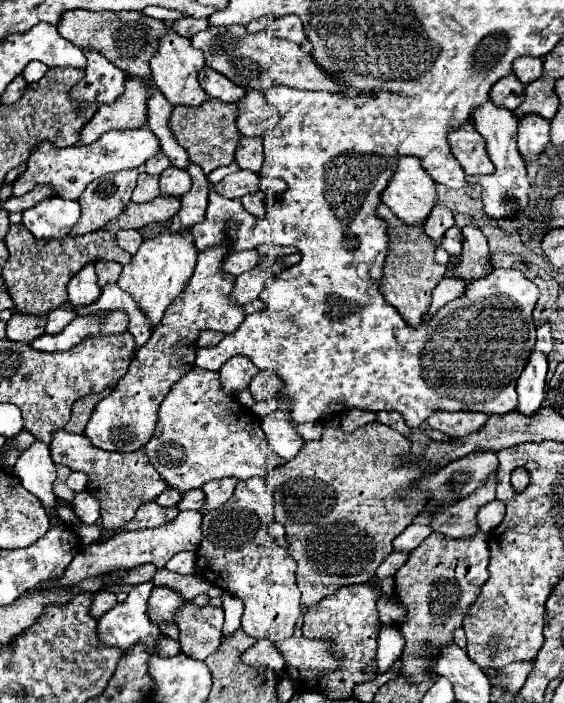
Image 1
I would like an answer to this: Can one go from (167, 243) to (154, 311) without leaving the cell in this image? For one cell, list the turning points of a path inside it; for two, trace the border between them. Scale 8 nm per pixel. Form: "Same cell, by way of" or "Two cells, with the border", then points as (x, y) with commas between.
Same cell, by way of (150, 286)

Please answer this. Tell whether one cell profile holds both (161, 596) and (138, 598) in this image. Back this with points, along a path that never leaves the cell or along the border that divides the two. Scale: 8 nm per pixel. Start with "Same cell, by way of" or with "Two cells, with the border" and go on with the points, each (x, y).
Two cells, with the border (155, 586), (149, 598), (148, 613), (151, 617), (151, 620), (153, 622), (158, 623)

